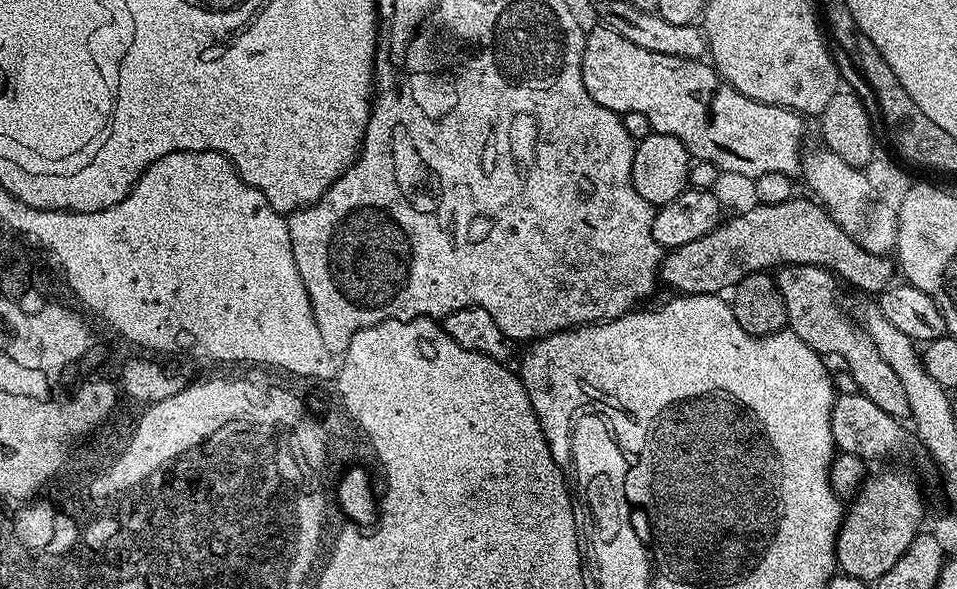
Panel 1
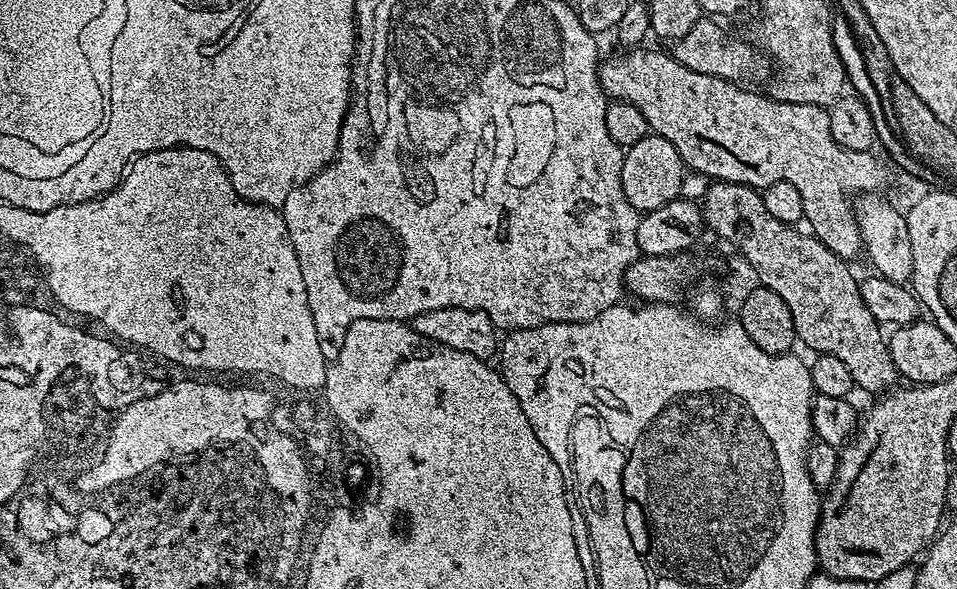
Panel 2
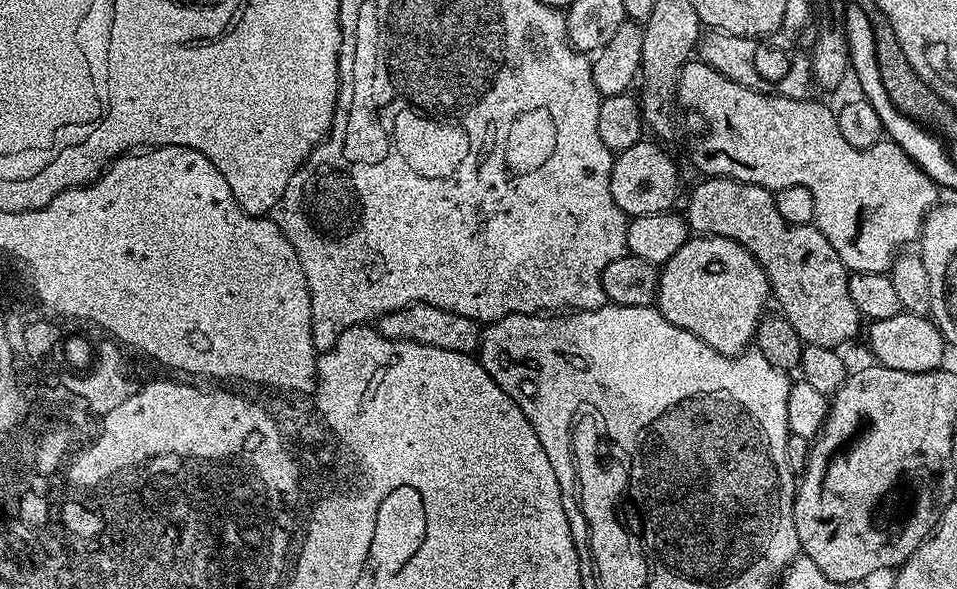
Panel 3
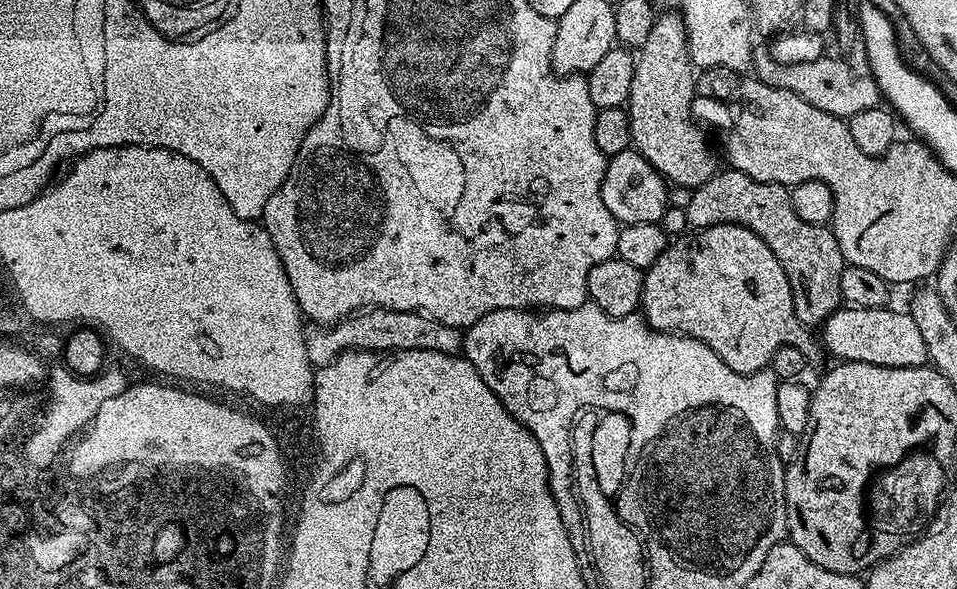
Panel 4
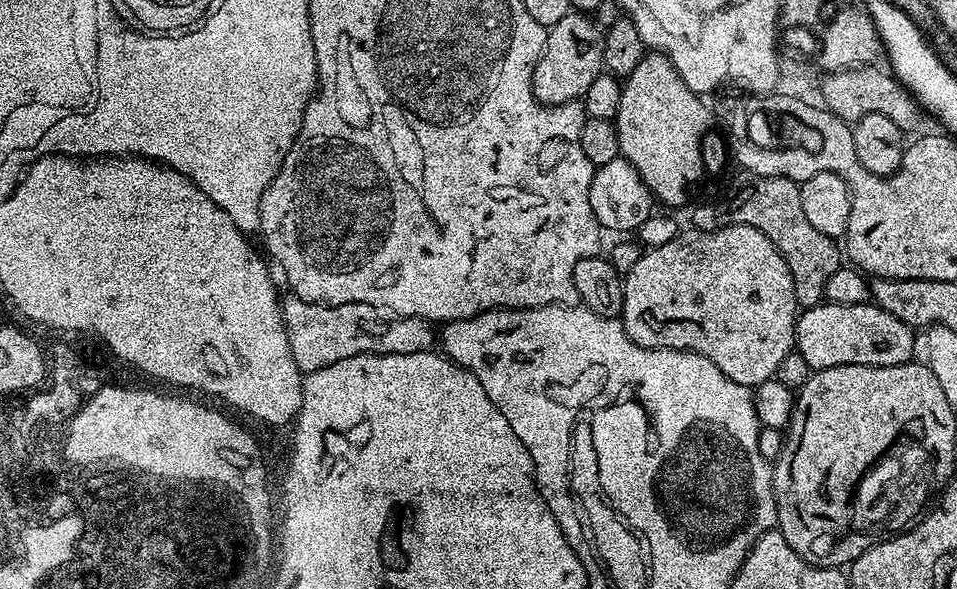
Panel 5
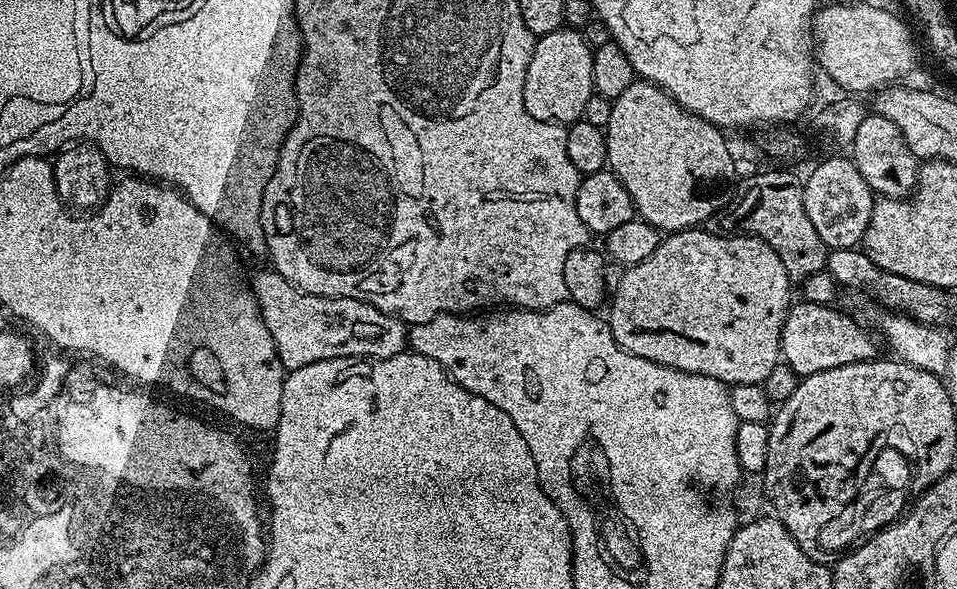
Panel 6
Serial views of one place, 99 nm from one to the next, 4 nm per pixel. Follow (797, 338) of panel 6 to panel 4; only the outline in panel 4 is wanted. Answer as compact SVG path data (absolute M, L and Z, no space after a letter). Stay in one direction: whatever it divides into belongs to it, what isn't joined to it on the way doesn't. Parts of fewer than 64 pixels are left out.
M841 306L822 325L822 348L837 356L837 361L853 360L874 366L891 368L923 368L929 363L926 342L907 312L895 312L892 306L883 308L849 308Z

